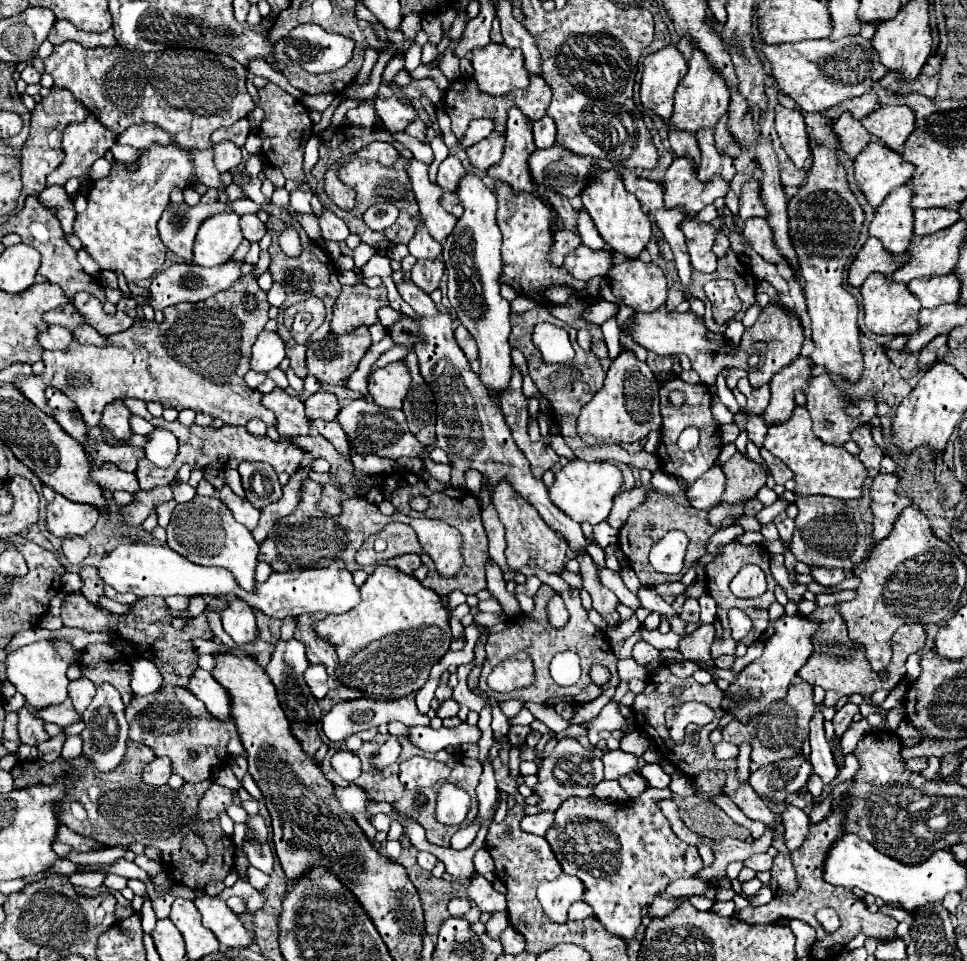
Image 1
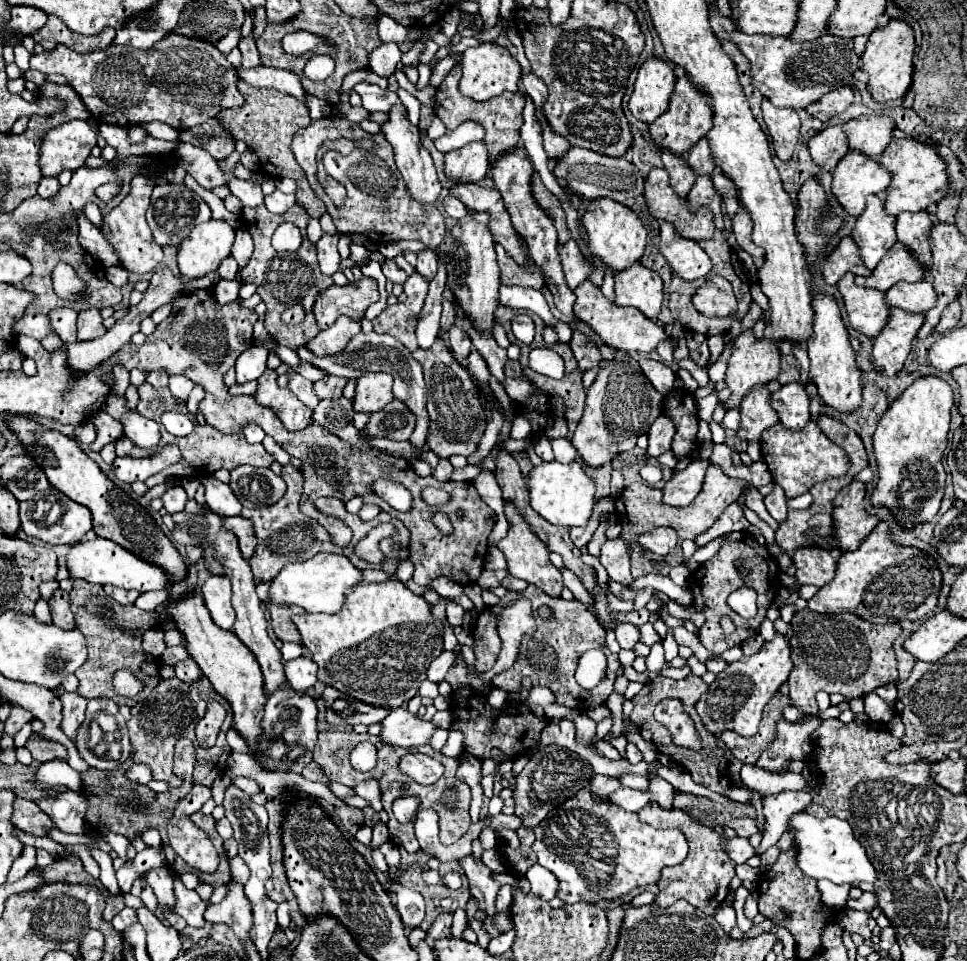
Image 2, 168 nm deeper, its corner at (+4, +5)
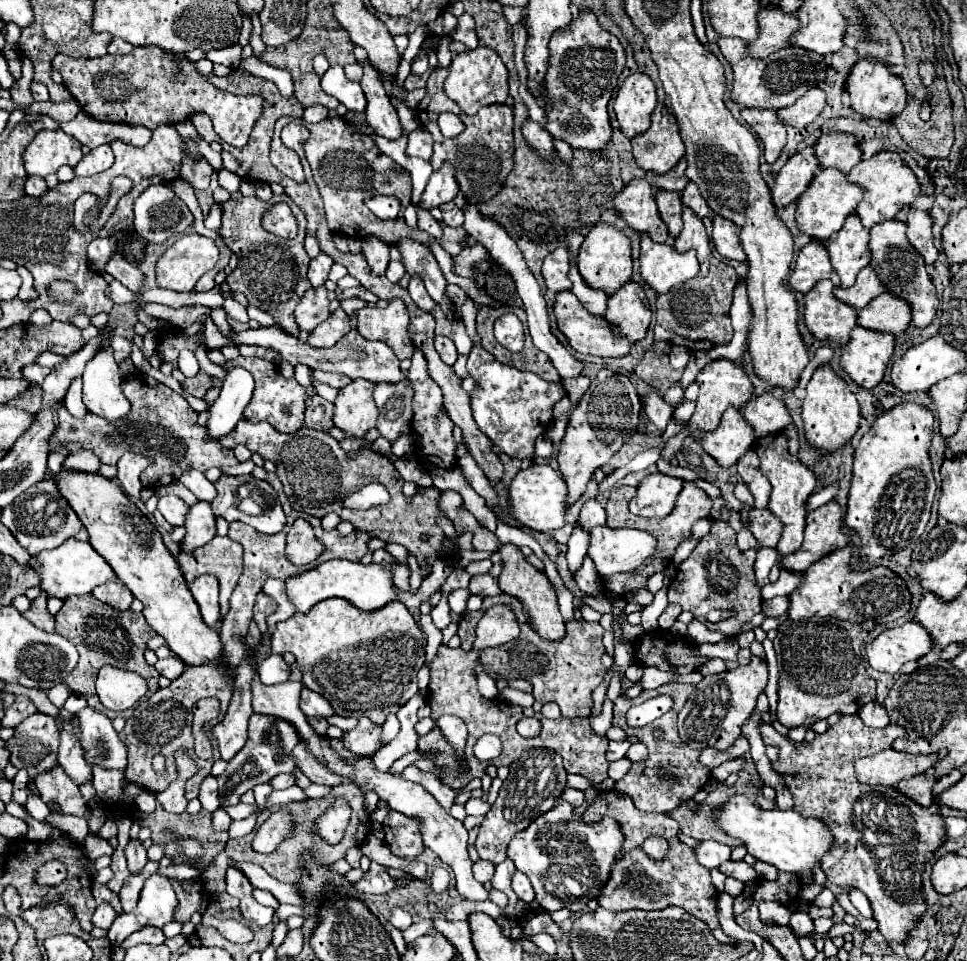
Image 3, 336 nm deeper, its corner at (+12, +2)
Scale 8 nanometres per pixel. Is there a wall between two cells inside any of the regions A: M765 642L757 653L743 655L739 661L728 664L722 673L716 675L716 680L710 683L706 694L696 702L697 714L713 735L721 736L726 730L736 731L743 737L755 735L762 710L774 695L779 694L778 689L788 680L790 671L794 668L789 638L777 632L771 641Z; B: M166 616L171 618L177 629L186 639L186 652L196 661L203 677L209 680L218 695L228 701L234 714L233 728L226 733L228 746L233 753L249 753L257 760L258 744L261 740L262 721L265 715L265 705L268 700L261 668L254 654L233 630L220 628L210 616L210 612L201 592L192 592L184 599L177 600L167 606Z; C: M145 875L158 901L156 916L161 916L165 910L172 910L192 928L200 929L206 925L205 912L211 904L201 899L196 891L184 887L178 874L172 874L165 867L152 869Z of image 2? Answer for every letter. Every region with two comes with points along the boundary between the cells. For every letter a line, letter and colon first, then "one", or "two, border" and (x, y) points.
A: one
B: two, border (232, 728), (246, 743), (250, 750), (249, 752)
C: two, border (173, 874), (173, 892), (176, 902), (172, 909)

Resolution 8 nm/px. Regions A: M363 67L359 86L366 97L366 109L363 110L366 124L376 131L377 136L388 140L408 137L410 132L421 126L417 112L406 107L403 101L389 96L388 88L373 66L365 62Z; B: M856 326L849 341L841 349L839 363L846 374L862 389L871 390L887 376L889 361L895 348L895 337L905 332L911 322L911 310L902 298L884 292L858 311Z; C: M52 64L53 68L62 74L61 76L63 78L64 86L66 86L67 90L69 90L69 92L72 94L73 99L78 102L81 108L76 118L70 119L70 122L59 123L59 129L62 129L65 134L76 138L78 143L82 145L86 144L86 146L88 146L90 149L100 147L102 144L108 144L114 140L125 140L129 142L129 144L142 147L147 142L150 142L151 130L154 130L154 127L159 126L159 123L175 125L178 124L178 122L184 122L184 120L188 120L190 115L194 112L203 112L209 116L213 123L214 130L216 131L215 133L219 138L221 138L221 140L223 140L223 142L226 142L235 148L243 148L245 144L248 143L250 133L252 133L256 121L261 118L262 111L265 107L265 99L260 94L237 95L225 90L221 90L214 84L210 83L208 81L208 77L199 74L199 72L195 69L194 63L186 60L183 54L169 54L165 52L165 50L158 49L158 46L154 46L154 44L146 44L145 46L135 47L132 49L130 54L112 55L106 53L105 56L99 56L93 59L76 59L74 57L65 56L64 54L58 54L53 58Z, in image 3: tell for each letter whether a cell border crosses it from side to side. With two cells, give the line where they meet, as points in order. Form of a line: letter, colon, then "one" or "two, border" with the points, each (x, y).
A: two, border (390, 96), (389, 99), (395, 108), (402, 128), (401, 135)
B: two, border (856, 325), (874, 329), (877, 332), (891, 333), (895, 336)
C: two, border (81, 109), (96, 119), (143, 125), (150, 130)

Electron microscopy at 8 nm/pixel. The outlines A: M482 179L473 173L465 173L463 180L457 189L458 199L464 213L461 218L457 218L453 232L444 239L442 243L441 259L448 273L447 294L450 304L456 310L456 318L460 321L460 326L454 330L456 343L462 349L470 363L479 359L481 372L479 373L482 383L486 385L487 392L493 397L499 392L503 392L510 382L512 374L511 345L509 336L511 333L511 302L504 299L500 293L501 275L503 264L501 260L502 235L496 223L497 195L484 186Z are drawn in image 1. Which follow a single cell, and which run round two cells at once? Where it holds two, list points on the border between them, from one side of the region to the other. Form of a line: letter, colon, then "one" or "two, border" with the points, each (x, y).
A: two, border (461, 323), (475, 341), (478, 358)

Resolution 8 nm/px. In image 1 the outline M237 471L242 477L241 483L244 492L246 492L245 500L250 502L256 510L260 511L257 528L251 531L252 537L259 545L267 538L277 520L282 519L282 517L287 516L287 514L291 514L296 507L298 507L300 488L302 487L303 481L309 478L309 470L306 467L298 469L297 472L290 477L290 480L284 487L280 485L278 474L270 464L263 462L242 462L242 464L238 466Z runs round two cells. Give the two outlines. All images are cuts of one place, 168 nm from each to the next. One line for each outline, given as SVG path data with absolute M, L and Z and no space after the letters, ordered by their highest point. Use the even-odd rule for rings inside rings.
M242 462L237 471L242 477L241 483L246 492L245 500L256 510L260 511L282 498L283 486L280 485L278 474L270 464Z
M308 468L298 469L290 477L288 483L284 485L282 498L260 510L257 528L251 531L252 537L258 545L262 544L263 540L267 538L277 520L282 519L287 514L291 514L298 507L300 488L302 487L303 481L309 478L308 476Z

